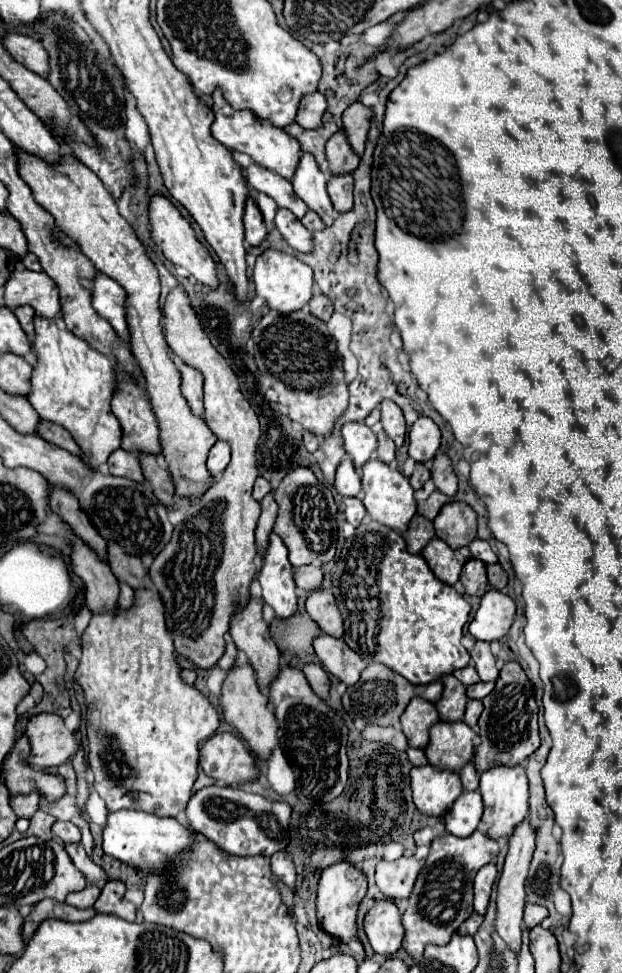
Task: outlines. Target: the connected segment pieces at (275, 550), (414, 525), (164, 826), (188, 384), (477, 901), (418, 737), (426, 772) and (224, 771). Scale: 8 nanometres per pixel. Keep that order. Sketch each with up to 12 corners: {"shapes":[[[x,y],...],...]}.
{"shapes":[[[276,534],[258,574],[278,618],[296,614],[288,552]],[[416,514],[404,534],[408,552],[420,554],[434,536],[434,524]],[[110,812],[104,852],[146,874],[188,854],[176,818]],[[184,362],[182,396],[196,416],[204,416],[202,374]],[[496,864],[482,866],[474,878],[474,910],[484,914]],[[414,698],[402,714],[410,748],[426,748],[436,706]],[[412,768],[412,798],[444,816],[462,794],[458,772]],[[230,732],[208,738],[204,772],[228,786],[258,776],[254,756]]]}

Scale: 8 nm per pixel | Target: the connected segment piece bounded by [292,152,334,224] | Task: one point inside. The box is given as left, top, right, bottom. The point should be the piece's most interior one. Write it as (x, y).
(309, 183)

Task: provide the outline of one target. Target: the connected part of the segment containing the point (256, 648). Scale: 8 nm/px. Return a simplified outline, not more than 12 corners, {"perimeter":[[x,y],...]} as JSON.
{"perimeter":[[250,598],[230,622],[230,636],[246,654],[262,692],[274,682],[280,652]]}

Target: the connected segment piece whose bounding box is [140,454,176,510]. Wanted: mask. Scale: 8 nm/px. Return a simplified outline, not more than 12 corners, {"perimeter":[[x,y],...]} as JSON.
{"perimeter":[[140,454],[144,476],[158,500],[172,510],[170,472],[152,454]]}

